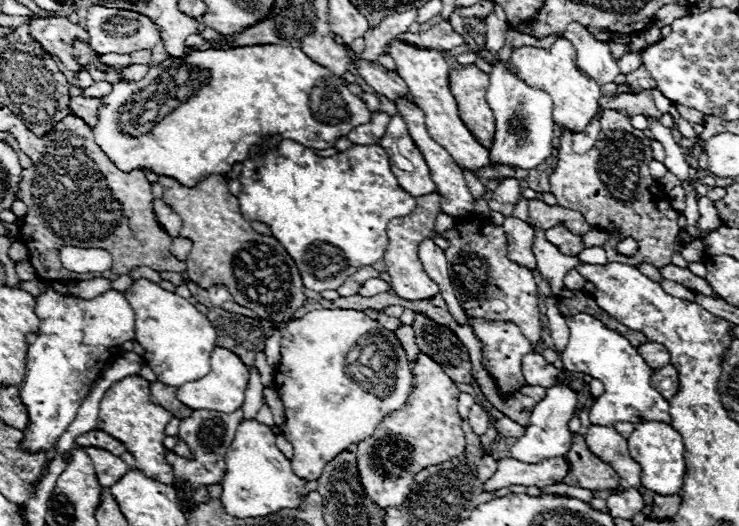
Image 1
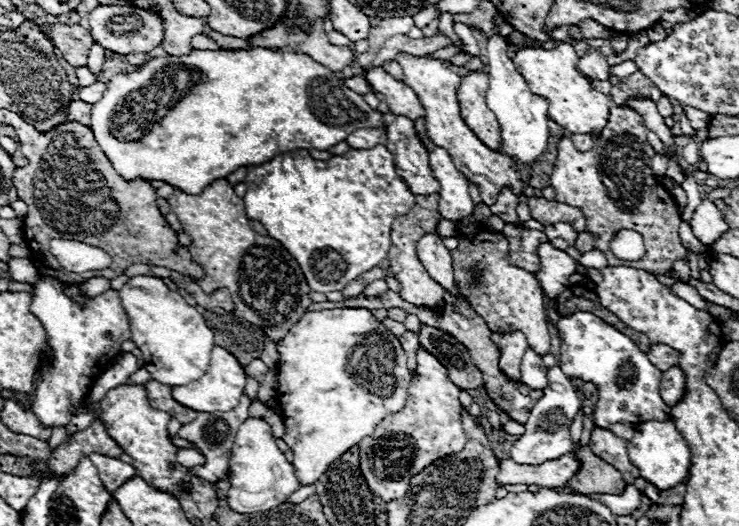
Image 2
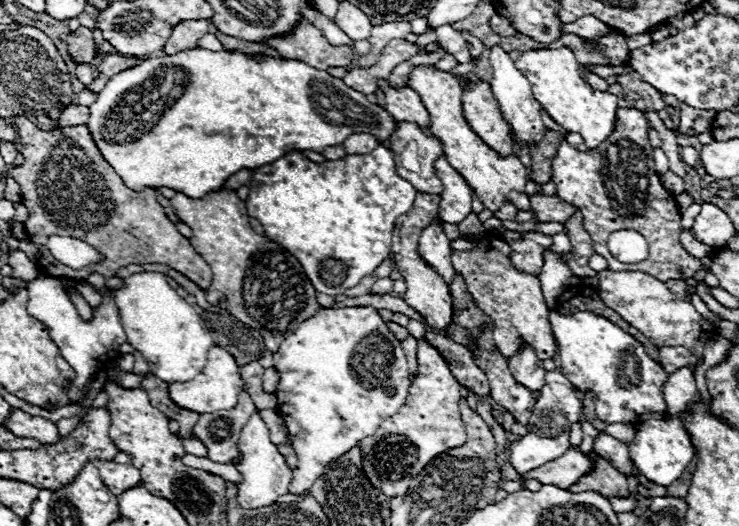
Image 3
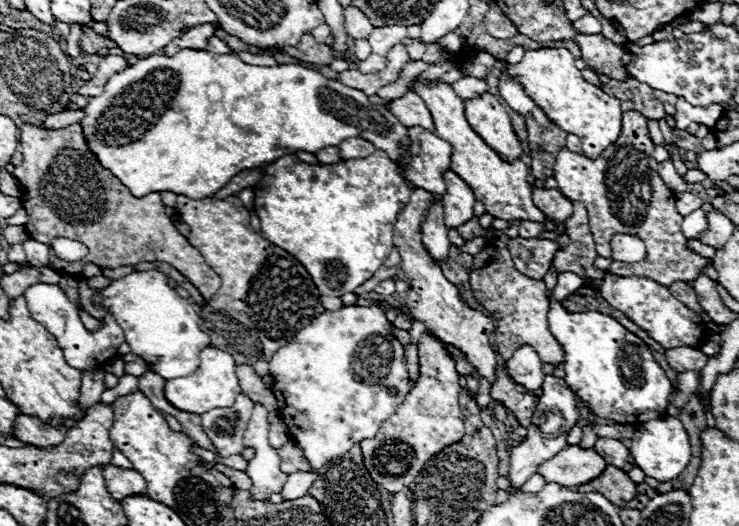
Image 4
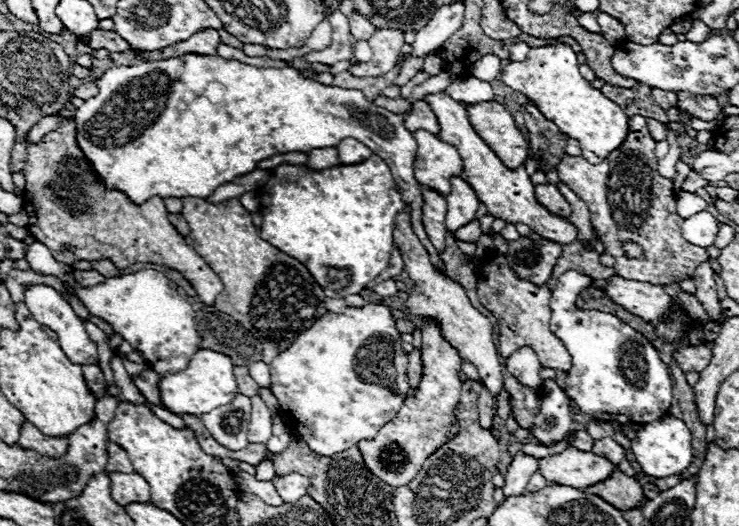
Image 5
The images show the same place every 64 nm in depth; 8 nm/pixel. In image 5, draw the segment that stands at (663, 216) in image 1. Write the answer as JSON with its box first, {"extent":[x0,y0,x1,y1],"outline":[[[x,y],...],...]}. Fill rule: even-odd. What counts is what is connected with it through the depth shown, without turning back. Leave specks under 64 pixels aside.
{"extent":[556,116,708,284],"outline":[[[628,116],[628,138],[624,144],[600,164],[590,164],[582,156],[562,154],[556,170],[558,178],[586,202],[590,220],[598,238],[604,244],[604,254],[616,258],[612,266],[622,278],[636,278],[640,282],[672,284],[694,276],[694,270],[708,260],[706,248],[694,246],[682,238],[682,222],[676,214],[676,196],[670,180],[662,178],[656,170],[658,160],[654,156],[656,142],[652,140],[644,116]],[[634,240],[642,244],[644,256],[630,260],[622,252],[622,242]]]}

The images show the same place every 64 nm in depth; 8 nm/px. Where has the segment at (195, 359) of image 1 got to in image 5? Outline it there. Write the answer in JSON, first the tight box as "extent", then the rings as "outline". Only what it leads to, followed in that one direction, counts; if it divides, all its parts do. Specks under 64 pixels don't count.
{"extent":[26,242,202,374],"outline":[[[32,242],[26,250],[26,262],[34,272],[54,274],[62,282],[68,282],[76,294],[82,298],[84,306],[94,314],[104,318],[116,332],[122,334],[130,346],[140,352],[158,374],[174,374],[186,370],[192,356],[200,350],[202,336],[196,330],[196,312],[190,302],[186,302],[174,288],[168,286],[168,278],[158,270],[140,270],[134,274],[124,274],[118,278],[108,278],[104,284],[94,288],[82,288],[74,280],[70,266],[54,260],[52,252],[42,242]]]}

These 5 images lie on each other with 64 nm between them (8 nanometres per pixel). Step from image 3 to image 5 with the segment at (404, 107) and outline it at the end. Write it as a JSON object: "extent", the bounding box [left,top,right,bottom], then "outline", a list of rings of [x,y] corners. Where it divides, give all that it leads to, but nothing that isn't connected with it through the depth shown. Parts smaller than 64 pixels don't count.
{"extent":[404,100,440,134],"outline":[[[414,100],[410,110],[404,114],[404,126],[408,126],[410,132],[414,130],[428,130],[430,134],[438,134],[440,126],[430,110],[430,106],[424,100]]]}

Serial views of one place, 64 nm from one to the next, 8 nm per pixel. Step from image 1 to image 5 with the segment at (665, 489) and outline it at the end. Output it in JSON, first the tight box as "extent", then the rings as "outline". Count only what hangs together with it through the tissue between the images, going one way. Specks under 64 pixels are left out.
{"extent":[632,414,692,478],"outline":[[[666,414],[660,420],[642,424],[636,432],[636,438],[632,440],[632,454],[636,458],[636,462],[640,464],[642,472],[654,478],[666,478],[666,476],[676,476],[682,474],[690,462],[692,462],[692,444],[690,444],[692,436],[690,430],[686,428],[686,424],[670,414]]]}

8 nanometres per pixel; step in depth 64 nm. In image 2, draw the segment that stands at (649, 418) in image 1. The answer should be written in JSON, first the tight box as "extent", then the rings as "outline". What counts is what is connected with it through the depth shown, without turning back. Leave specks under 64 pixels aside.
{"extent":[558,312,670,428],"outline":[[[580,312],[572,316],[562,316],[558,320],[560,330],[560,368],[568,378],[582,378],[584,382],[594,382],[598,386],[598,404],[592,414],[592,422],[600,428],[608,428],[616,422],[630,422],[640,424],[648,420],[668,420],[670,408],[660,398],[660,378],[662,372],[652,366],[638,346],[618,332],[616,328],[608,326],[604,320],[590,312]]]}

